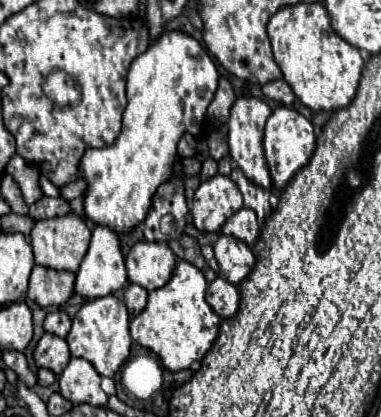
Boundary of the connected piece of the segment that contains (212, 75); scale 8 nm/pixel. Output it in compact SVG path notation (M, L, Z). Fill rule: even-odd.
M165 31L131 63L121 133L109 147L87 149L79 161L81 179L87 183L83 211L89 221L123 235L147 217L157 187L171 177L179 139L187 131L195 137L201 135L217 81L219 73L211 57L181 31Z

